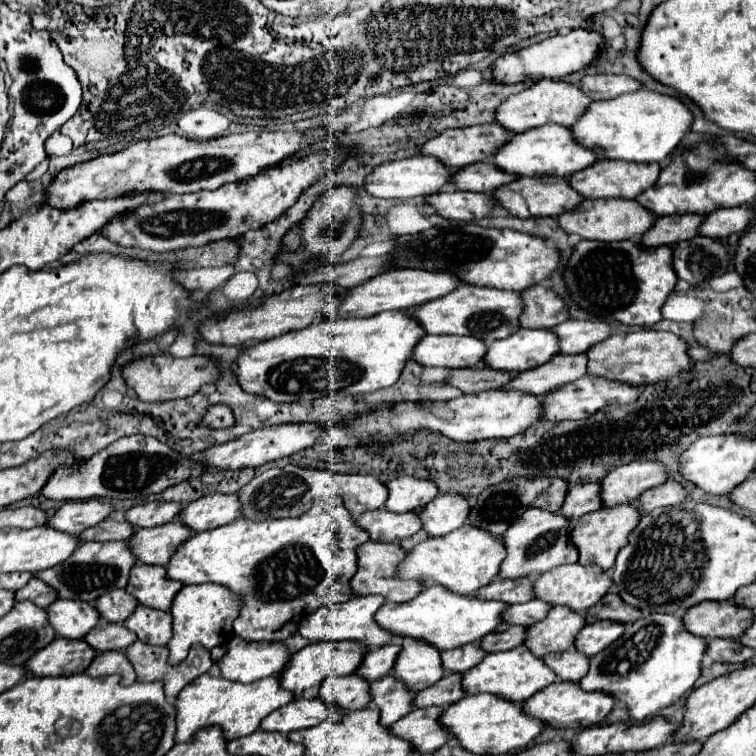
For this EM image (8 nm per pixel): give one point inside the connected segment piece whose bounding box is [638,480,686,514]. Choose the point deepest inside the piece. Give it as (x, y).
(671, 493)

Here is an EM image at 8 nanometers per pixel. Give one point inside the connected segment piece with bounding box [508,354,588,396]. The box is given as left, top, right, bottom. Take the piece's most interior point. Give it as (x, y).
(562, 369)

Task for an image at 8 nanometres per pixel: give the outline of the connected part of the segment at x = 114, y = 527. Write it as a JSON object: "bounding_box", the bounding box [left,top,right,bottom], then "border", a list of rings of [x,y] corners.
{"bounding_box":[80,520,134,542],"border":[[[102,520],[102,524],[96,524],[94,528],[86,528],[86,532],[80,534],[80,540],[98,540],[98,542],[108,542],[108,540],[128,540],[134,534],[134,528],[122,520]]]}

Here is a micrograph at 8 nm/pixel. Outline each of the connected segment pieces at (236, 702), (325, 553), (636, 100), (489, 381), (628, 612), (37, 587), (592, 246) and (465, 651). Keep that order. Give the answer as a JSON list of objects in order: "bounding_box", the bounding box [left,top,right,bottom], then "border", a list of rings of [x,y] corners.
[{"bounding_box":[176,674,292,742],"border":[[[202,674],[196,680],[192,680],[176,698],[176,742],[192,742],[194,734],[208,726],[220,726],[224,740],[234,740],[246,734],[252,734],[258,730],[260,722],[274,712],[276,708],[292,702],[292,692],[280,688],[280,682],[276,676],[268,676],[262,680],[254,680],[250,684],[238,684],[230,682],[222,676],[210,676]]]},{"bounding_box":[166,498,368,642],"border":[[[330,498],[328,502],[312,506],[300,518],[262,522],[238,518],[226,526],[198,532],[190,540],[182,542],[182,546],[178,546],[166,564],[166,574],[168,580],[178,580],[182,584],[214,582],[226,586],[230,592],[242,598],[240,614],[234,620],[234,634],[240,634],[244,640],[278,642],[296,634],[296,616],[306,616],[320,606],[332,606],[352,598],[350,580],[356,574],[356,548],[366,540],[368,534],[356,526],[342,500]]]},{"bounding_box":[570,88,692,162],"border":[[[640,88],[610,100],[592,102],[586,114],[570,128],[580,144],[602,152],[610,160],[628,162],[662,162],[680,144],[682,136],[690,132],[692,112],[678,96],[658,94]]]},{"bounding_box":[448,366,516,394],"border":[[[488,366],[462,368],[462,370],[452,372],[452,376],[448,378],[448,384],[460,388],[466,394],[476,394],[476,392],[484,392],[484,390],[504,388],[514,376],[516,376],[514,372],[498,372]]]},{"bounding_box":[584,592,642,624],"border":[[[608,592],[598,604],[594,604],[592,608],[586,610],[584,620],[586,620],[586,624],[594,624],[598,620],[614,620],[620,624],[630,624],[630,622],[638,620],[640,616],[642,616],[640,610],[624,604],[618,594]]]},{"bounding_box":[16,578,56,608],"border":[[[32,578],[24,588],[20,588],[18,592],[16,592],[16,602],[20,602],[20,600],[30,600],[30,602],[34,602],[36,606],[40,606],[40,608],[48,608],[54,600],[56,600],[56,592],[52,590],[52,588],[48,588],[42,580],[36,580],[36,578]]]},{"bounding_box":[564,238,678,326],"border":[[[640,238],[622,242],[582,240],[564,270],[572,300],[600,320],[652,326],[662,320],[662,304],[672,294],[678,276],[672,266],[672,248],[646,248]]]},{"bounding_box":[440,644,486,674],"border":[[[466,644],[466,648],[454,648],[450,652],[442,652],[440,656],[442,656],[442,668],[446,672],[464,674],[470,668],[474,668],[486,656],[486,652],[482,652],[482,648],[478,648],[476,644]]]}]

